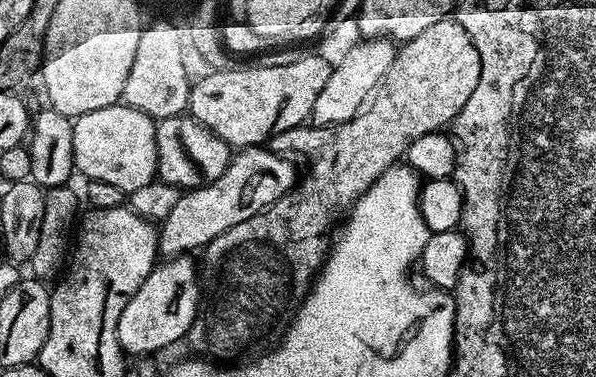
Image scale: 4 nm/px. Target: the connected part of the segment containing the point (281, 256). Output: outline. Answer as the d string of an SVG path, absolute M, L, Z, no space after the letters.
M442 19L431 23L427 31L415 35L415 39L404 42L398 48L397 57L391 63L387 75L377 86L367 107L362 108L357 116L342 125L296 125L294 129L269 138L267 145L274 153L302 153L305 157L313 157L313 162L309 165L309 174L306 177L304 174L287 195L283 195L274 205L267 206L251 219L235 223L235 227L211 239L211 243L205 246L203 256L210 277L207 289L213 294L204 298L187 334L187 342L197 352L194 354L198 358L237 357L249 344L269 341L277 328L280 330L288 326L297 314L297 309L305 302L309 286L325 263L331 248L330 238L325 238L329 228L346 216L355 202L376 183L379 175L386 173L392 165L398 164L406 156L408 148L417 139L428 133L444 130L457 118L459 111L463 111L463 103L471 99L475 83L479 83L480 70L479 51L475 51L475 43L471 43L467 31L463 31L463 27L455 19Z

